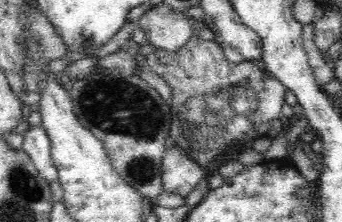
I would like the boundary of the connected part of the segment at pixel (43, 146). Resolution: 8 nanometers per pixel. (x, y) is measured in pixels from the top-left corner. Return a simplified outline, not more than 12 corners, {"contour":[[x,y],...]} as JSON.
{"contour":[[44,127],[23,132],[23,149],[42,178],[59,180]]}

